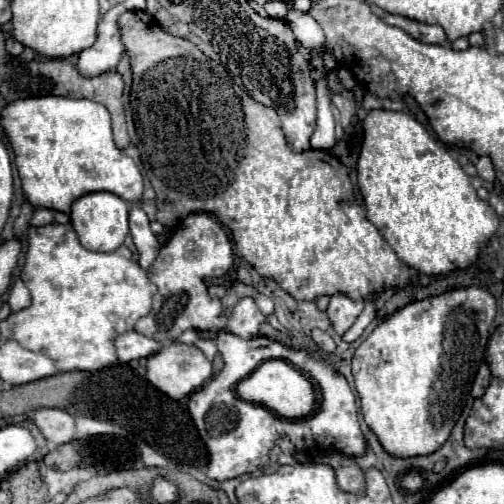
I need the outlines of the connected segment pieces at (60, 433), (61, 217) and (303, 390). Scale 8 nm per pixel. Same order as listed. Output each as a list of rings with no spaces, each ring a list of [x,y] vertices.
[[[40,408],[34,412],[32,418],[48,442],[54,442],[58,446],[74,440],[76,422],[74,422],[74,416],[68,414],[66,410]]]
[[[36,208],[32,218],[30,218],[30,226],[44,226],[44,224],[66,224],[70,222],[70,218],[64,212],[58,210],[48,210],[48,208]]]
[[[266,360],[238,384],[238,394],[254,404],[262,404],[280,418],[300,420],[316,410],[316,390],[312,380],[286,360]]]

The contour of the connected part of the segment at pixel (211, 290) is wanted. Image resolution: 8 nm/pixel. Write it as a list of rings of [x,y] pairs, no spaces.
[[[190,214],[186,220],[182,220],[176,234],[160,250],[158,258],[148,268],[148,280],[158,290],[154,294],[152,310],[136,322],[134,330],[158,342],[172,342],[190,328],[210,332],[226,328],[244,340],[256,338],[260,324],[266,320],[266,316],[258,310],[256,302],[252,298],[242,298],[226,316],[222,310],[222,298],[226,294],[226,288],[206,282],[208,276],[224,276],[232,266],[232,242],[224,226],[212,214]]]

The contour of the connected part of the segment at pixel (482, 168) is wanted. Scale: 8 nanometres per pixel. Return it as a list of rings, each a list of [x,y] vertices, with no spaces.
[[[482,156],[476,164],[476,170],[478,170],[478,176],[486,182],[494,182],[494,166],[492,166],[492,160],[488,156]]]

